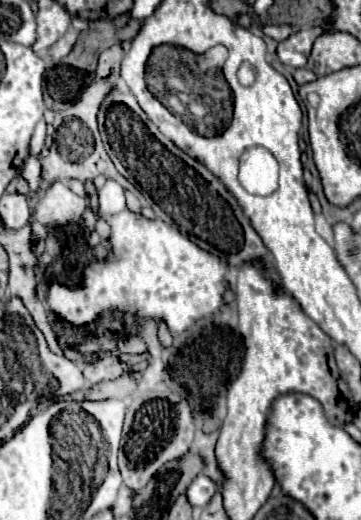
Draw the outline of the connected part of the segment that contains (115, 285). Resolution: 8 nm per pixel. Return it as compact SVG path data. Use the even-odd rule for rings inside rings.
M122 210L112 220L112 248L114 248L114 262L96 262L92 260L84 270L84 286L82 288L68 288L62 284L52 284L46 292L46 302L50 304L50 310L58 314L64 320L70 320L74 326L84 326L96 322L96 318L102 312L120 310L124 316L136 314L134 320L140 320L142 316L152 316L156 320L166 320L172 334L180 334L188 330L196 320L216 314L222 308L222 292L226 288L224 272L226 264L212 256L210 252L204 252L194 242L190 242L186 236L182 236L178 230L170 228L162 220L148 220L140 214L134 214L130 210Z

